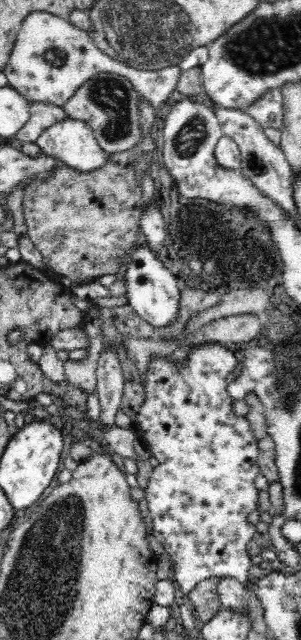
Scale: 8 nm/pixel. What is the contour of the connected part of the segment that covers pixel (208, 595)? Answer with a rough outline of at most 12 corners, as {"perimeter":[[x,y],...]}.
{"perimeter":[[219,579],[202,580],[187,594],[204,623],[222,608]]}

